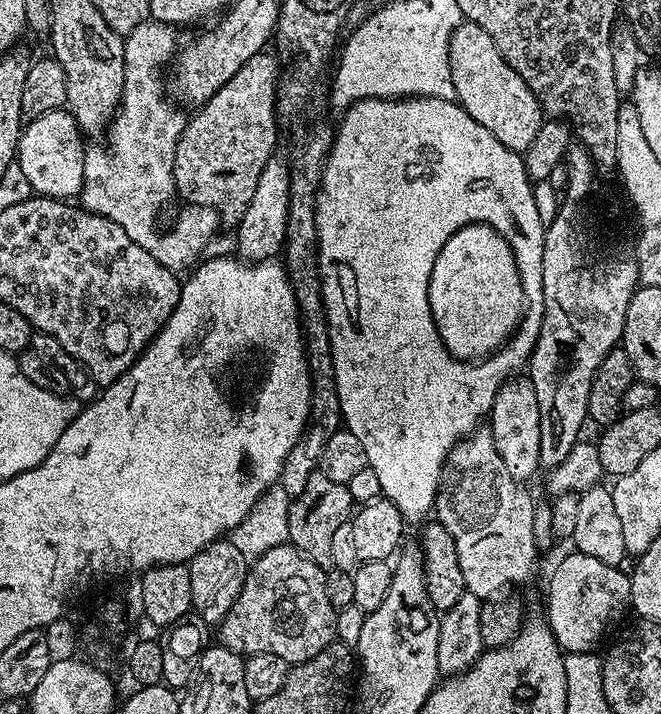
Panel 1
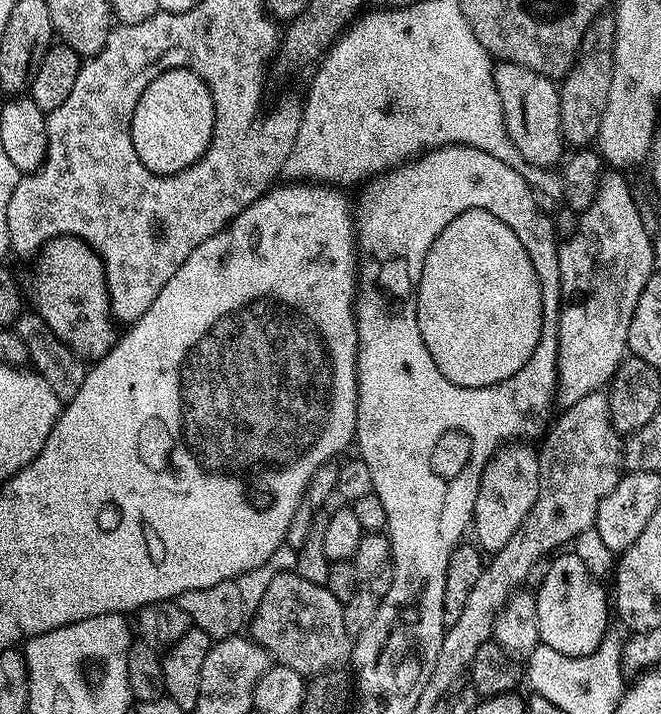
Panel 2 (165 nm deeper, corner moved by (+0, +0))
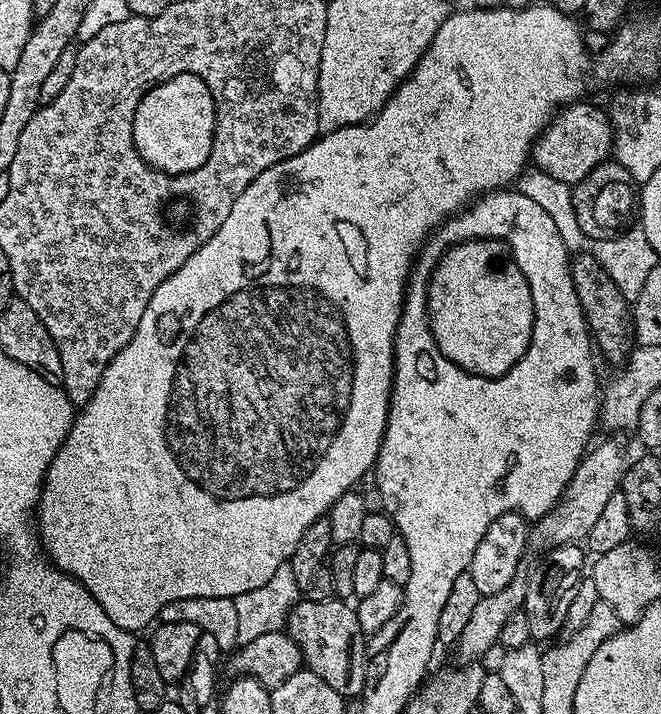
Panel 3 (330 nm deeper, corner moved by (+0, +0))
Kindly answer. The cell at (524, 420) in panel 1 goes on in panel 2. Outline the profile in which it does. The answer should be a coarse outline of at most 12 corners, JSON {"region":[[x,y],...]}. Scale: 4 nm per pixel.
{"region":[[509,442],[484,467],[471,531],[485,553],[514,538],[540,489],[535,447]]}

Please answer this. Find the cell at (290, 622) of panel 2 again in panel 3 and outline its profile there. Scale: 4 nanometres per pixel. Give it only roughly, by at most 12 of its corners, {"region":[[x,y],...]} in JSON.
{"region":[[297,600],[286,631],[307,671],[345,698],[364,691],[355,607]]}

